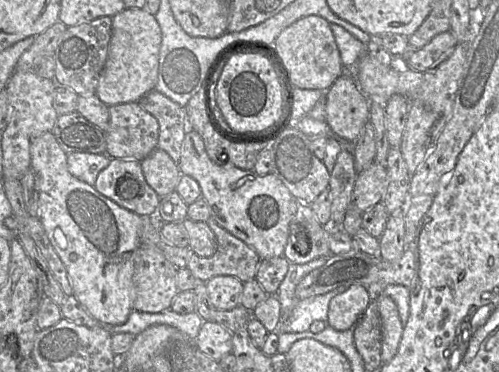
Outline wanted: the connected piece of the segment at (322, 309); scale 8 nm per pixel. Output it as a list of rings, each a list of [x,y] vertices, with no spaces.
[[[341,286],[328,293],[299,300],[291,315],[281,321],[276,332],[299,333],[308,331],[311,324],[316,320],[327,323],[331,299],[348,288],[349,286]]]

